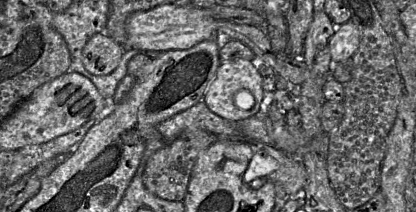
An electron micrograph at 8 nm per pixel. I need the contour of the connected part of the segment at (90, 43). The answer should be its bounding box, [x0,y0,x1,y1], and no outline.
[82,32,124,75]

